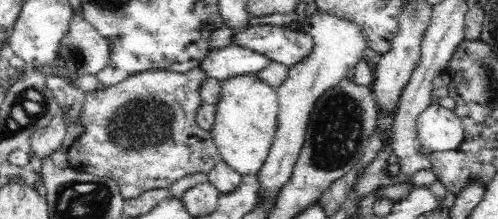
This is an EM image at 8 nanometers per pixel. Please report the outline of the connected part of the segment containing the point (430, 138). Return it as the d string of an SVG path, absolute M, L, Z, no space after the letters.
M429 105L417 118L420 145L430 152L447 151L460 146L464 140L464 125L451 109Z

